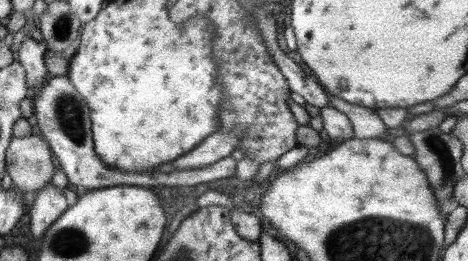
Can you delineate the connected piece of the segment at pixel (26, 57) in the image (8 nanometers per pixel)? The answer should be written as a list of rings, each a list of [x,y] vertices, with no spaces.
[[[30,35],[24,37],[20,50],[18,51],[18,61],[22,63],[26,71],[26,87],[36,89],[46,83],[48,70],[45,64],[46,45],[43,42],[34,40]]]

